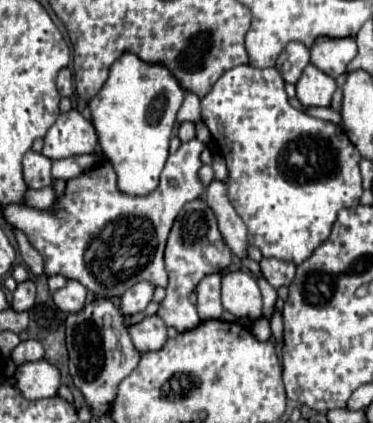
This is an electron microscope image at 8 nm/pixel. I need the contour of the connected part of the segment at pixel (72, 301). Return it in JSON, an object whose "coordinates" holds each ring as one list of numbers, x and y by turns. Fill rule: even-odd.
{"coordinates":[[69,280,65,288,61,288,53,294,53,300,59,306,59,310,63,310,67,314,79,312,85,304,85,298,87,298,87,288,75,280]]}

